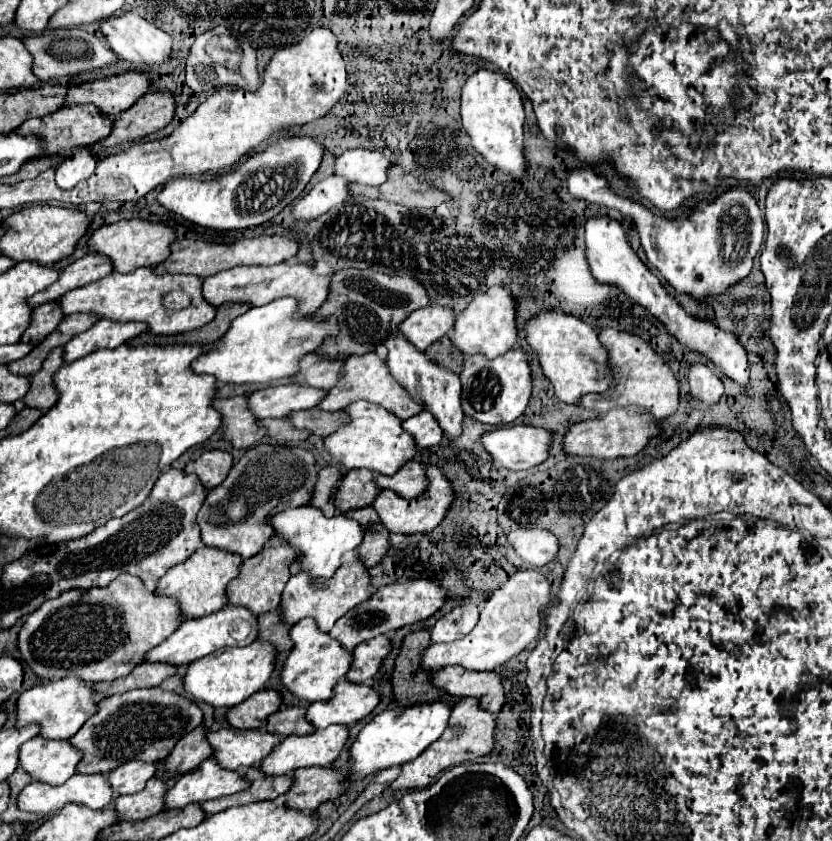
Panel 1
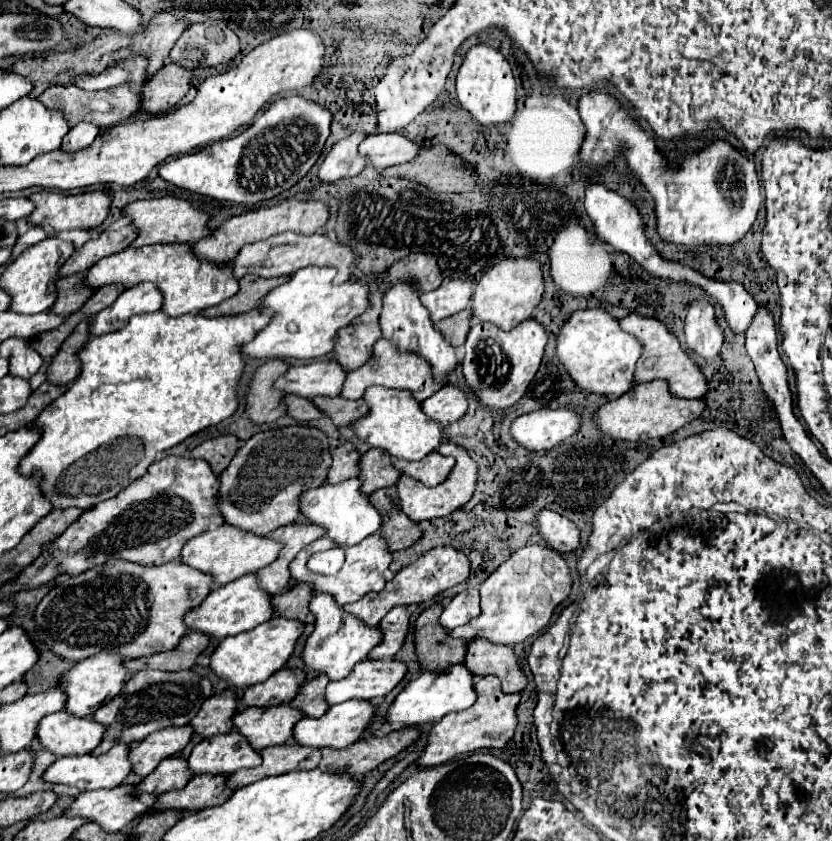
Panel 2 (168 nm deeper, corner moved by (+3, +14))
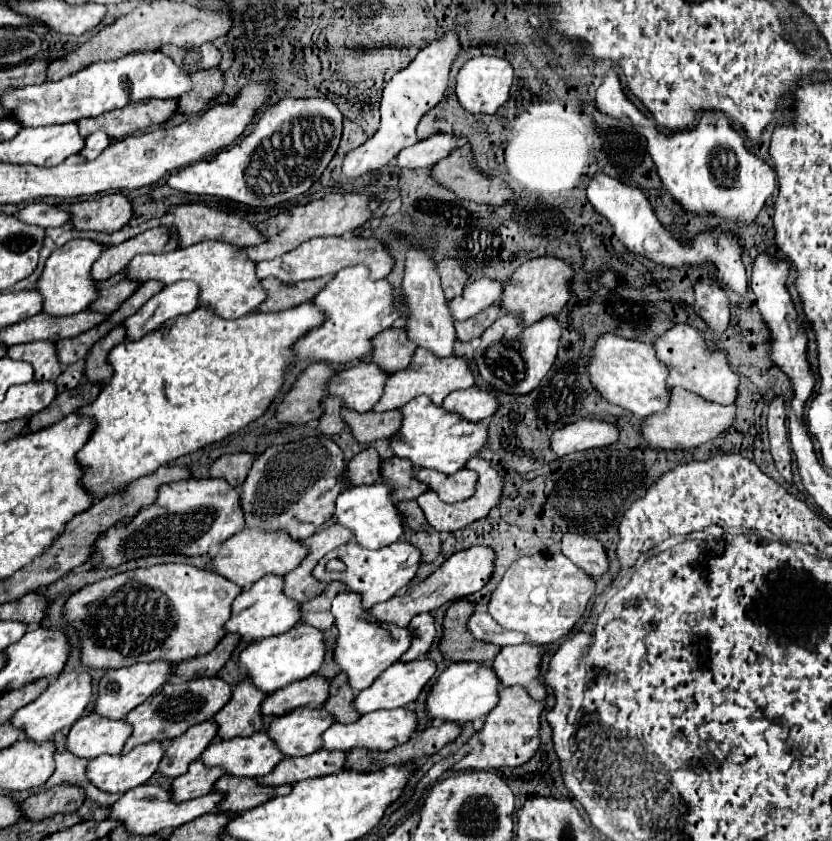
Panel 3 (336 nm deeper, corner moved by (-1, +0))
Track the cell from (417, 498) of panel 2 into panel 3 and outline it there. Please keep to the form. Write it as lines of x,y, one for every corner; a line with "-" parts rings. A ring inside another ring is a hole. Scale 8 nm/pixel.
472,456
472,458
466,462
466,468
470,468
470,470
474,470
474,472
478,474
476,492
474,492
474,496
470,496
468,500
456,502
456,504
444,504
444,502
440,502
440,498
438,498
432,490
426,490
424,494
420,494
420,496
416,498
416,502
418,502
418,506
422,508
422,512
424,512
424,516
426,516
426,520
428,520
428,524
430,524
436,532
454,532
454,530
460,530
460,528
472,524
474,520
486,518
488,512
498,504
498,498
500,498
500,494
502,494
502,478
500,478
500,474
498,474
486,460
482,460
480,456

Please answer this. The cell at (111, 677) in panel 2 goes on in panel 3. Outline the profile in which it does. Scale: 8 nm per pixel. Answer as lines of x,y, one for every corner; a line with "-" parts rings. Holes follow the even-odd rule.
150,662
150,664
134,664
128,668
118,668
118,670
108,670
102,680
100,680
100,694
94,702
92,712
100,714
108,720
120,720
124,718
132,708
142,704
154,690
164,686
170,676
170,662

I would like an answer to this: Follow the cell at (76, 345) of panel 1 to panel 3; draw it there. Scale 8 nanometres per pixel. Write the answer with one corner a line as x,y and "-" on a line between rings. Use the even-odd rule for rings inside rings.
182,280
164,286
136,314
124,320
122,326
126,328
126,340
138,340
146,332
156,330
162,322
196,310
196,300
198,300
196,296
198,296
198,286
194,286
194,282

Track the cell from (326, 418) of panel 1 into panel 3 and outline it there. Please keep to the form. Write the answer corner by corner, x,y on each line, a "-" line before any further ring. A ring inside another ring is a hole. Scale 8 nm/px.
342,408
340,416
346,422
346,426
350,428
356,442
364,442
364,444
390,438
392,434
398,432
398,422
402,420
402,418
398,418
396,410
390,410
390,412
372,412
370,410
370,412
360,414
360,412

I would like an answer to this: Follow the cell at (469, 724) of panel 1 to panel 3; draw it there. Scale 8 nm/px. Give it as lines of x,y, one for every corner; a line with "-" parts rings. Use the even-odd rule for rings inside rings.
520,686
514,688
502,688
500,690
500,700
498,704
490,710
486,716
484,726
478,730
478,740
480,740
480,750
470,750
464,754
452,770
460,772
466,768
502,768
502,766
522,766
528,762
540,744
538,738
538,728
540,728
540,712
544,708
544,702
534,702
528,698
526,690

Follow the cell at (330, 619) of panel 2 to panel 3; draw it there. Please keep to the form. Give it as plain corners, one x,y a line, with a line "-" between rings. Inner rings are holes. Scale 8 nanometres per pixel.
340,592
332,600
332,616
338,628
334,664
338,666
340,672
348,676
348,684
354,690
354,694
368,688
382,670
386,670
392,662
396,662
410,648
412,636
406,628
398,628
390,624
380,626
376,622
370,622
370,618
366,618
366,610
358,606
358,598
354,598
354,594

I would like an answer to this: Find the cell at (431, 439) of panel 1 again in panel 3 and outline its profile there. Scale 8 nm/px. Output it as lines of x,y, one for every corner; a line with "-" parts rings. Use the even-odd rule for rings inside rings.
472,386
466,390
452,392
448,398
444,398
442,408
452,410
454,414
460,414
464,420
480,422
484,418
490,418
496,412
498,400
496,400
494,392

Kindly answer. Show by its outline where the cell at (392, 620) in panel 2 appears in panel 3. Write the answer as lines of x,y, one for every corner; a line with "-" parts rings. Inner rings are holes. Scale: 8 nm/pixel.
418,614
410,620
408,630
412,632
412,646
408,648
408,652
404,652
404,656
400,658
402,662
410,662
416,660
420,656
424,656
428,652
428,648
434,642
436,636
436,628
434,628
434,618
430,614

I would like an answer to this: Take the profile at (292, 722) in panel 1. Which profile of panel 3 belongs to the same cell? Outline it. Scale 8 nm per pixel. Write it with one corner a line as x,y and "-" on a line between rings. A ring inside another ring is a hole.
342,672
336,674
330,682
330,696
324,702
324,708
328,714
332,714
334,722
350,724
356,718
360,718
360,714
350,706
352,698
354,698
354,694
346,682
346,674
342,674

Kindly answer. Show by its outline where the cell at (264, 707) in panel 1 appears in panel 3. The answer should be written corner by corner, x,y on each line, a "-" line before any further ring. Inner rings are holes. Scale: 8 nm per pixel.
312,674
304,680
298,680
286,688
268,694
260,704
262,714
280,716
296,708
320,708
322,702
326,700
326,690
328,690
326,678

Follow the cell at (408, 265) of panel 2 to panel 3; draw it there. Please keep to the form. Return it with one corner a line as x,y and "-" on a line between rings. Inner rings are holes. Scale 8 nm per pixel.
442,260
442,262
438,262
436,264
436,272
440,276
440,282
442,282
442,290
444,290
446,300
452,300
458,294
462,294
462,288
464,288
464,282
466,282
468,276
456,264
456,260

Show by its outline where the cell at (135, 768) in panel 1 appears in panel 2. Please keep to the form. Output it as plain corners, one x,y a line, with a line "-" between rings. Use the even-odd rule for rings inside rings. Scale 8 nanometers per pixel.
190,724
170,726
150,734
146,740
136,744
130,752
134,772
140,776
148,776
164,758
178,754
192,740
192,734
194,730
190,728

